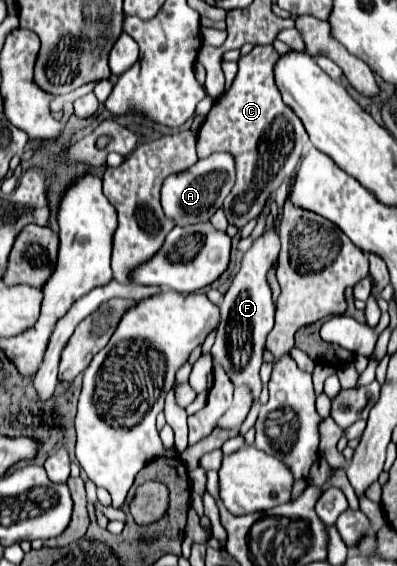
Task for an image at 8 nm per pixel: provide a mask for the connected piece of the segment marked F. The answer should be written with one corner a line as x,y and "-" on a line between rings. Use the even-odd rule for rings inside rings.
269,227
253,241
249,251
245,251
241,259
241,269
233,277
233,283
219,305
221,319
219,319
217,339
211,349
213,359
225,367
227,375
235,385
251,387
253,399
259,399
259,393
261,393
259,367
263,363
265,339
273,329
275,305
273,305
269,281
267,281
267,273
275,265
277,255
279,255
279,235
275,227

